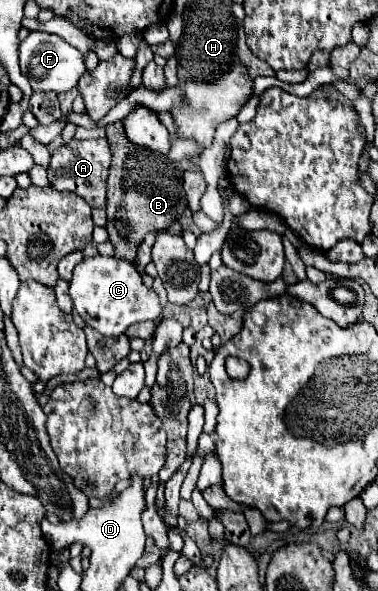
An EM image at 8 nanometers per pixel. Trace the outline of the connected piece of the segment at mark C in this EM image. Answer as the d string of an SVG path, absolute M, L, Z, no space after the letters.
M90 256L84 258L74 268L74 276L70 280L70 298L74 302L74 310L82 316L82 320L98 330L104 336L118 338L126 332L128 326L144 320L160 320L162 318L162 304L154 288L148 288L136 266L128 260L116 256Z

